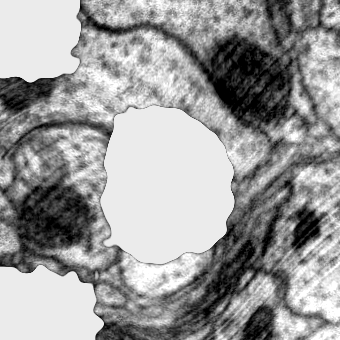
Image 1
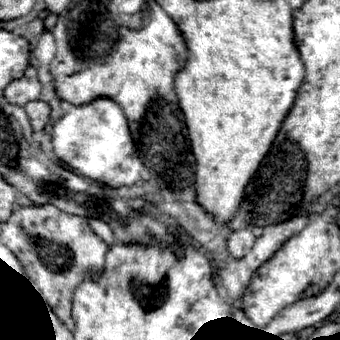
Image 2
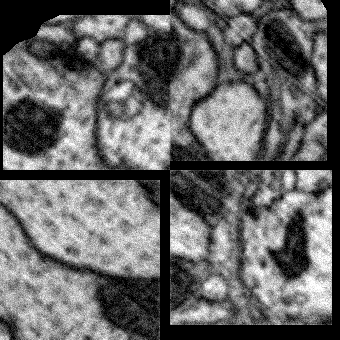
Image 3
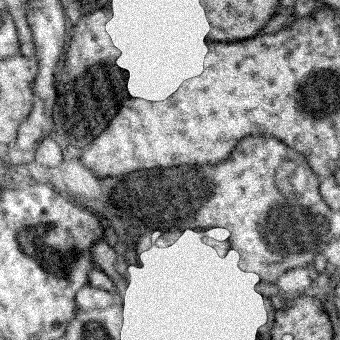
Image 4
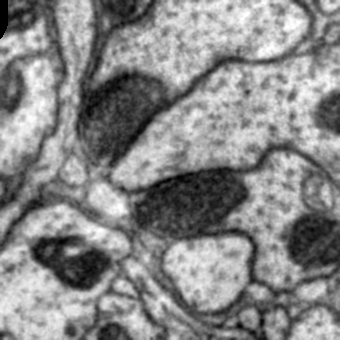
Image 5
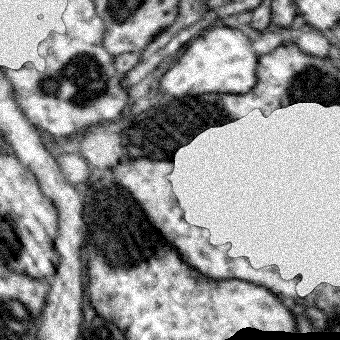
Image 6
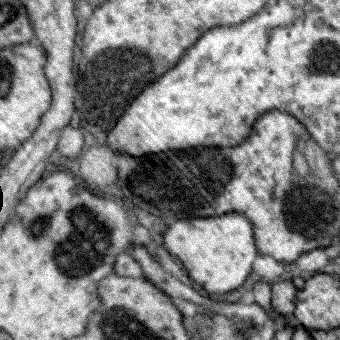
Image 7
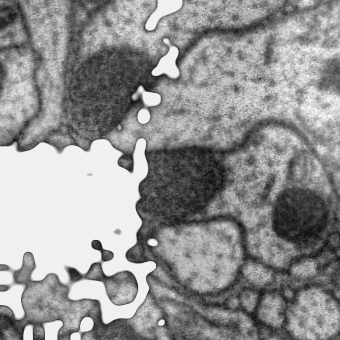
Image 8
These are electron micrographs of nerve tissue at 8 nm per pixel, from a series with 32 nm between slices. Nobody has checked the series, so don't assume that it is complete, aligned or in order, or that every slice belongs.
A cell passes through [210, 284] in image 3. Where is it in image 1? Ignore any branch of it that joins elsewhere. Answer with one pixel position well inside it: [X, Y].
[292, 131]

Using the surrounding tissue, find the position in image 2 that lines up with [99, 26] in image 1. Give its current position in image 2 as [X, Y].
[294, 22]

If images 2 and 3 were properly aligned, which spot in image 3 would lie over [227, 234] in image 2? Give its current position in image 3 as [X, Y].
[217, 275]

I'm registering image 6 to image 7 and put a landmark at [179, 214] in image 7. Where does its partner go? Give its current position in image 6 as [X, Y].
[180, 100]

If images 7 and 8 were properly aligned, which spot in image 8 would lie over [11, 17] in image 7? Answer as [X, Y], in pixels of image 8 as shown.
[6, 20]

